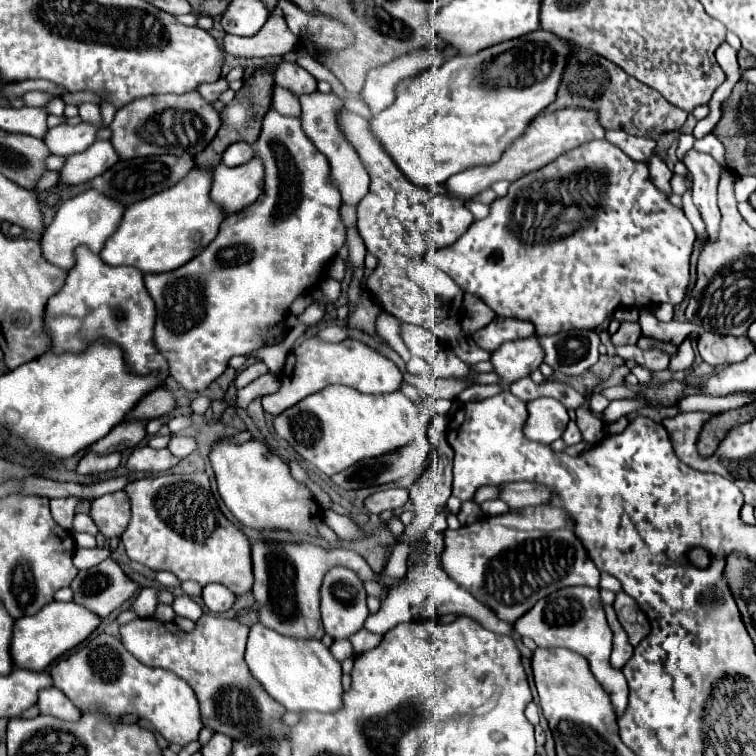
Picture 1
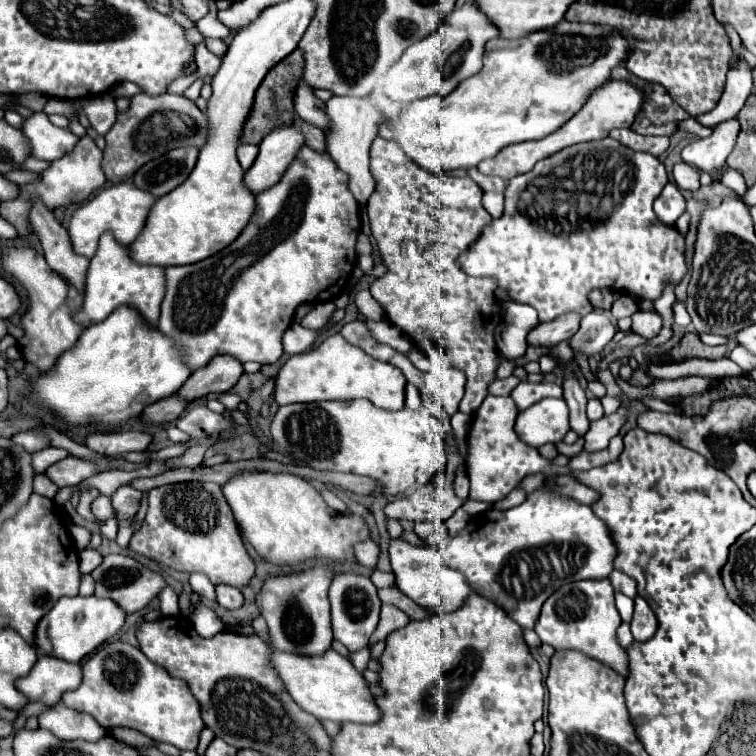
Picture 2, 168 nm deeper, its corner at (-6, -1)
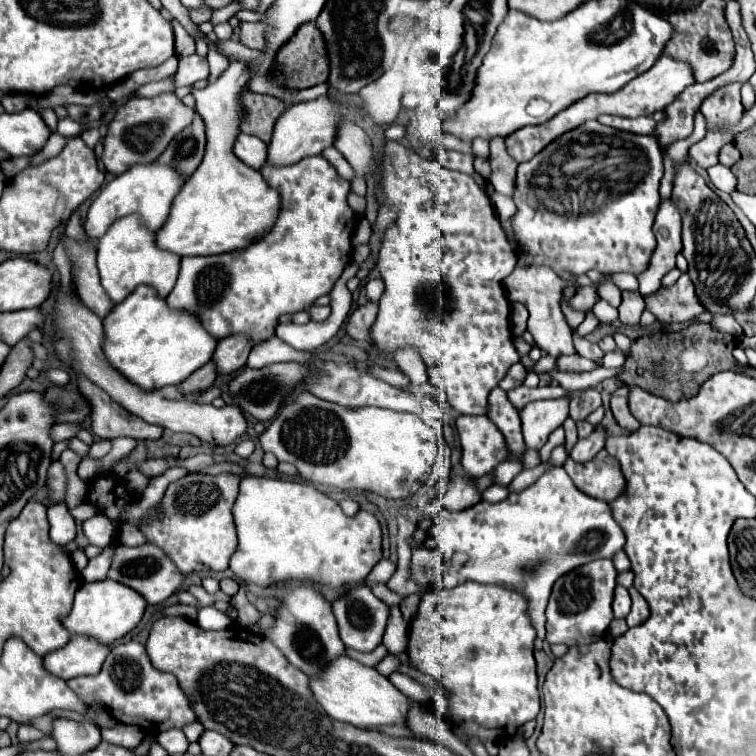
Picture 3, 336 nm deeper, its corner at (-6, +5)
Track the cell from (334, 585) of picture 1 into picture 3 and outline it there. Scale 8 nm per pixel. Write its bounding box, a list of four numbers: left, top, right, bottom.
[332,584,390,652]

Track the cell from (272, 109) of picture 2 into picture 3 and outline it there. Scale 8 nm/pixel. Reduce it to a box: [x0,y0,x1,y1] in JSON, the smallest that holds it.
[270,20,330,88]

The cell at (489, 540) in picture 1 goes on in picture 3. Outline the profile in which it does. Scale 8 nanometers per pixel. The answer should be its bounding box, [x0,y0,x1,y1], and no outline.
[436,468,626,640]

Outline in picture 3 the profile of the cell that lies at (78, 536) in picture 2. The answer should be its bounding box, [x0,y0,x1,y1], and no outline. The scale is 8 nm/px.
[50,504,76,546]

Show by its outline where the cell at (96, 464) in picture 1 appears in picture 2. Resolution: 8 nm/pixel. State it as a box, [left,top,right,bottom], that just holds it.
[86,432,152,458]

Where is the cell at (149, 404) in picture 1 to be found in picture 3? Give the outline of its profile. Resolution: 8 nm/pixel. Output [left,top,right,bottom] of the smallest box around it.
[212,334,254,374]

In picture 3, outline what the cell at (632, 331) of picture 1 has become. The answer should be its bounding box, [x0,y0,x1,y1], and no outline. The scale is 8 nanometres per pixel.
[646,274,706,324]

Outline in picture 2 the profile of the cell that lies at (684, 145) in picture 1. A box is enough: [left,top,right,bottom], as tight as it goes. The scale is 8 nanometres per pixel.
[722,24,741,58]

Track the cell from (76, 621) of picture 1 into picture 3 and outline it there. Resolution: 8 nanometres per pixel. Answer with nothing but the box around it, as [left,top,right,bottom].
[64,580,146,644]

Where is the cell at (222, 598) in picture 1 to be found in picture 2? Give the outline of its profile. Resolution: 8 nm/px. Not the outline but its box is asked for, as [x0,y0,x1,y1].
[216,584,242,610]

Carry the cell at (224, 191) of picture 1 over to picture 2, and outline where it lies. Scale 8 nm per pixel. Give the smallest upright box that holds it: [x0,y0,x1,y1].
[242,126,304,194]

